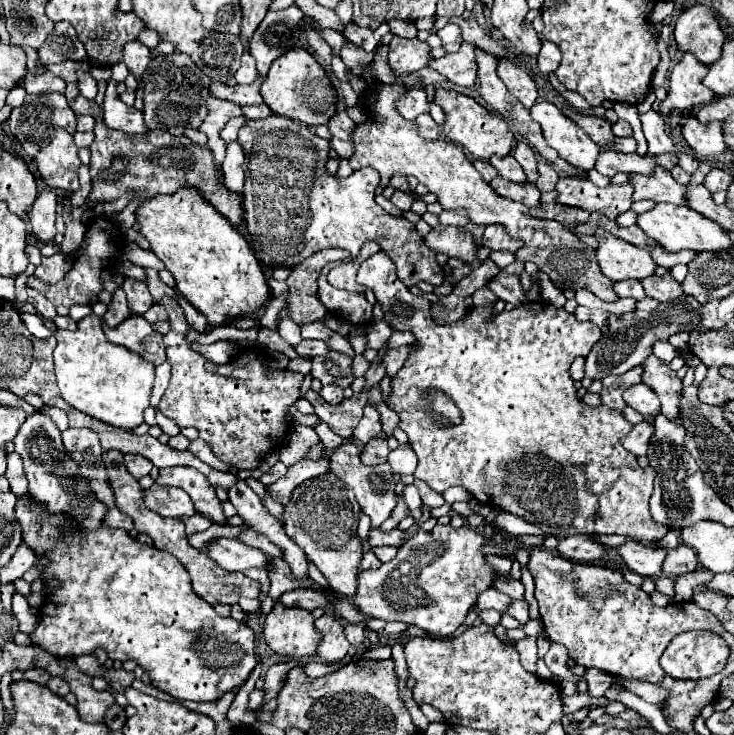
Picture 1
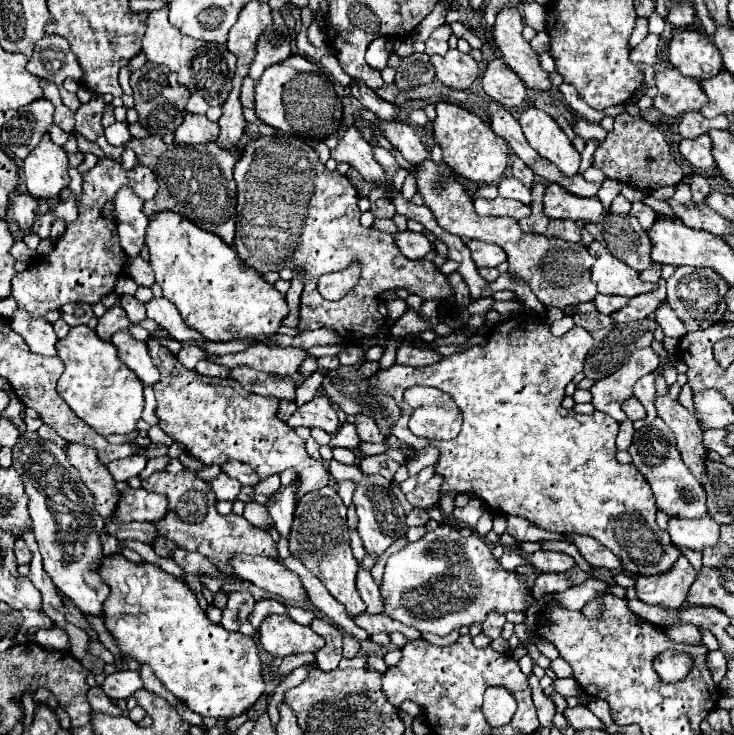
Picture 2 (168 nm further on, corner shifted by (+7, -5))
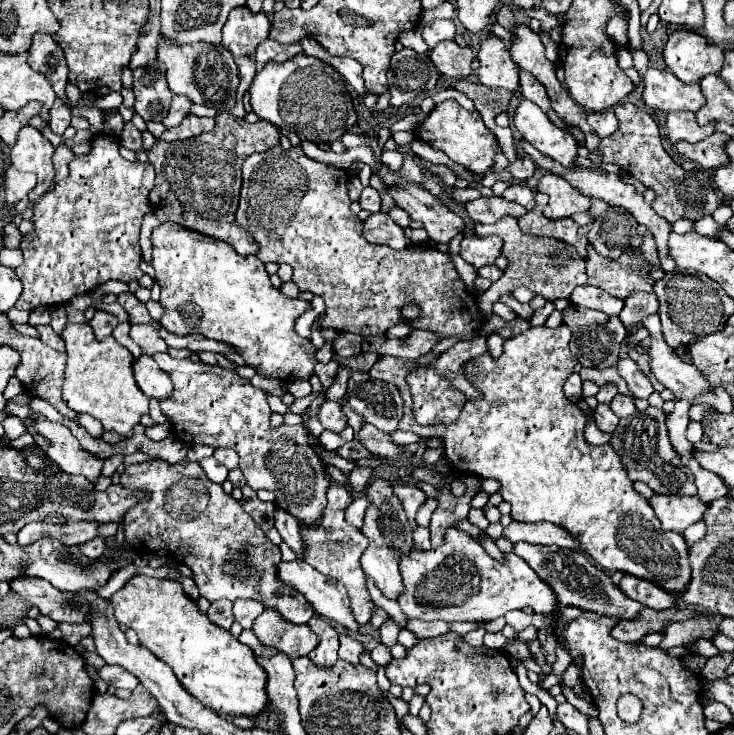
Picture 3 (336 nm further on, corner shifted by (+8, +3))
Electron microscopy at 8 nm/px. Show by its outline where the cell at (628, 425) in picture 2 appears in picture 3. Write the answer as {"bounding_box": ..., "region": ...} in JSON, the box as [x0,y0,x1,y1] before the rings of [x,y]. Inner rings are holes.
{"bounding_box":[594,404,618,432],"region":[[[598,404],[594,408],[594,420],[596,420],[596,426],[602,430],[602,432],[614,432],[616,428],[616,422],[618,422],[618,416],[614,412],[610,412],[610,406],[606,404]]]}

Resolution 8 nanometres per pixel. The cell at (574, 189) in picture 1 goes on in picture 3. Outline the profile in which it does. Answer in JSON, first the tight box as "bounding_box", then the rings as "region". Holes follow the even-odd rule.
{"bounding_box":[538,172,590,220],"region":[[[546,172],[538,180],[538,192],[548,194],[550,202],[544,210],[544,216],[548,220],[560,220],[560,218],[570,218],[576,212],[586,212],[590,208],[590,198],[580,196],[562,176]]]}

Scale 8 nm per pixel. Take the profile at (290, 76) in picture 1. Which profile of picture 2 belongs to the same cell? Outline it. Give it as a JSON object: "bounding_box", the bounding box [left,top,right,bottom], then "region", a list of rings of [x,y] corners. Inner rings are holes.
{"bounding_box":[255,54,341,140],"region":[[[293,54],[289,60],[267,68],[255,86],[257,118],[291,136],[309,140],[327,138],[339,128],[341,110],[341,100],[337,98],[329,78],[317,64],[309,62],[301,54]]]}

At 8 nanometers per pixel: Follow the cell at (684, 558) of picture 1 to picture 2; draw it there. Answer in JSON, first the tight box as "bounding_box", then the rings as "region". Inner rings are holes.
{"bounding_box":[635,554,695,608],"region":[[[681,554],[671,570],[657,576],[639,576],[635,590],[645,604],[681,608],[689,586],[695,582],[695,570]]]}

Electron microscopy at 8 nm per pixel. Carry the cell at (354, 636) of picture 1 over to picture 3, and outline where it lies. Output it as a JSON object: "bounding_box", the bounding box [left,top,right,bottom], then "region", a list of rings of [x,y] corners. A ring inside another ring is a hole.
{"bounding_box":[338,636,364,664],"region":[[[340,636],[340,650],[338,650],[338,656],[350,664],[358,664],[358,658],[360,654],[364,654],[364,648],[358,640],[354,640],[352,636]]]}

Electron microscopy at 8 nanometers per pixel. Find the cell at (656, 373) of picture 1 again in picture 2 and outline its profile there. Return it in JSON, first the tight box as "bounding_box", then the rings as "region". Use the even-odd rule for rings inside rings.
{"bounding_box":[655,394,705,484],"region":[[[657,394],[655,408],[657,408],[659,418],[665,420],[665,424],[673,430],[683,462],[703,484],[705,482],[705,474],[703,474],[705,446],[701,442],[701,428],[699,428],[695,416],[685,406],[681,406],[679,400],[673,400],[669,394],[665,394],[665,396]]]}

